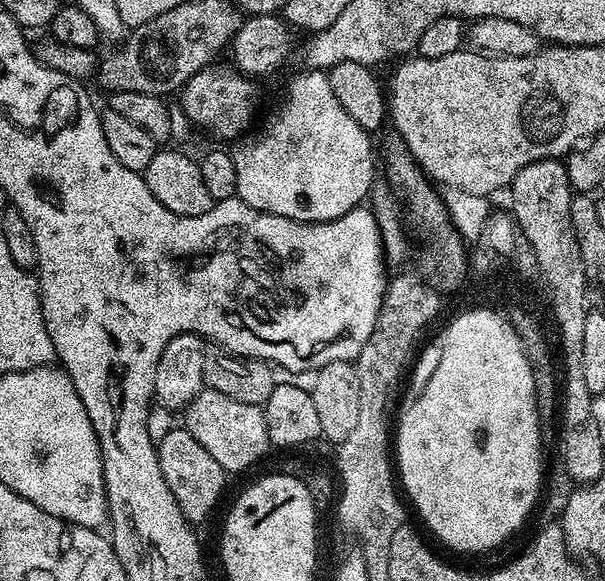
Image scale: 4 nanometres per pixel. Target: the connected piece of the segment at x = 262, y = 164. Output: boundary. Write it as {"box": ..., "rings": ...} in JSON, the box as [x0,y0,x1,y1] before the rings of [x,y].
{"box":[234,71,377,224],"rings":[[[302,71],[288,82],[287,93],[271,120],[264,122],[263,129],[256,136],[248,135],[242,141],[244,144],[234,149],[238,199],[250,208],[274,216],[288,216],[303,224],[324,224],[326,220],[341,218],[368,199],[371,185],[377,180],[377,156],[371,153],[372,137],[369,132],[358,125],[337,102],[337,94],[333,94],[333,86],[329,86],[327,72]]]}

